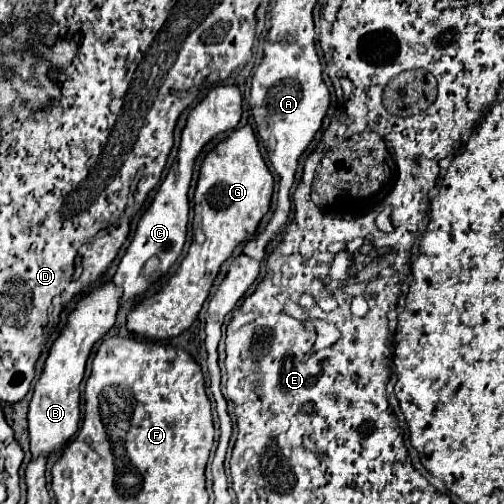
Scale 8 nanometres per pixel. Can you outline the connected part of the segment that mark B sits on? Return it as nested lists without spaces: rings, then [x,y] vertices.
[[[113,282],[93,288],[89,294],[81,296],[77,306],[69,312],[67,324],[61,328],[53,346],[49,348],[49,356],[45,360],[43,372],[35,384],[35,392],[29,404],[29,442],[31,454],[49,456],[53,450],[59,450],[67,444],[67,440],[77,432],[81,420],[81,394],[79,384],[83,380],[85,362],[91,354],[91,348],[97,340],[101,340],[109,328],[115,324],[115,314],[119,310],[121,288]]]

